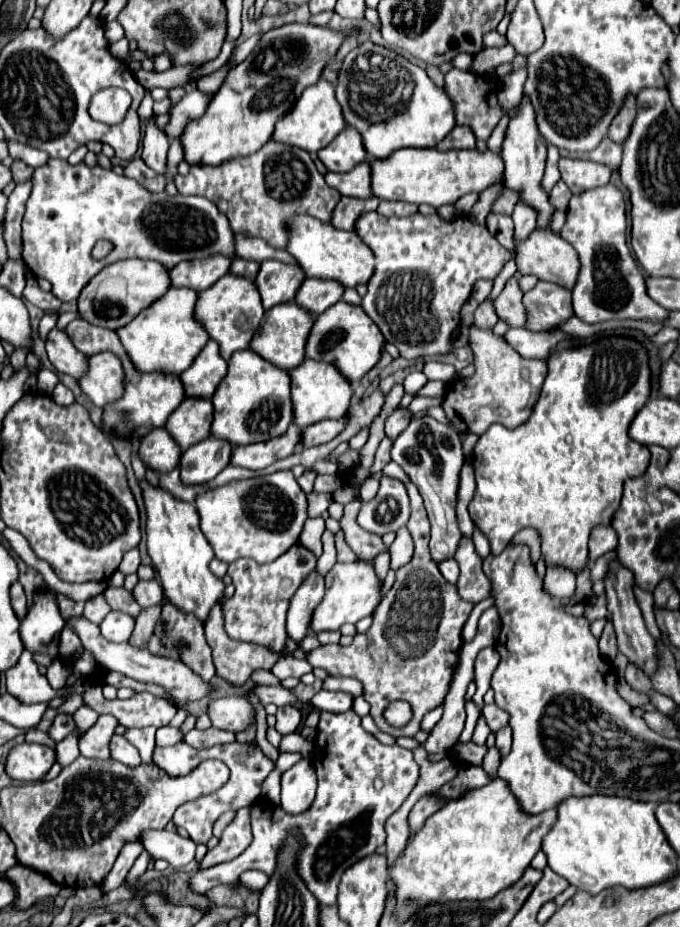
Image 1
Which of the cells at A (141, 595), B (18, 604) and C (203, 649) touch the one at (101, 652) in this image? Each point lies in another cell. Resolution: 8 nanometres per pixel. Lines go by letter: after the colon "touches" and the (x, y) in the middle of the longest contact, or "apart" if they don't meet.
A: apart
B: apart
C: touches (193, 670)

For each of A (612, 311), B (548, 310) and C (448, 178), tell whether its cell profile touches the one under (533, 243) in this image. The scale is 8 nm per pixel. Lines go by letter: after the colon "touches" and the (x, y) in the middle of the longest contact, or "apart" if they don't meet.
A: touches (577, 255)
B: touches (555, 283)
C: apart

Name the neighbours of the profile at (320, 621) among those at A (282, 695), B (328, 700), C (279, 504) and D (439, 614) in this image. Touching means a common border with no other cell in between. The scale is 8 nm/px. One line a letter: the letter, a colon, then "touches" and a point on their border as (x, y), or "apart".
A: apart
B: apart
C: apart
D: touches (376, 607)

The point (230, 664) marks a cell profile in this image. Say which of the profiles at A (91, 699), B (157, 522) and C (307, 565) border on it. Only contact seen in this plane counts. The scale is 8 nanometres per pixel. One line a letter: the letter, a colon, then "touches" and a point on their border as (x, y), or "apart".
A: apart
B: touches (210, 611)
C: touches (244, 640)

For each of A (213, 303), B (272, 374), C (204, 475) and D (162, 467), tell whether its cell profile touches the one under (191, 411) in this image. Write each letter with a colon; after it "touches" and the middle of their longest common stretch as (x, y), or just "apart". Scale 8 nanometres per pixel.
A: apart
B: touches (212, 416)
C: touches (196, 443)
D: touches (173, 439)

